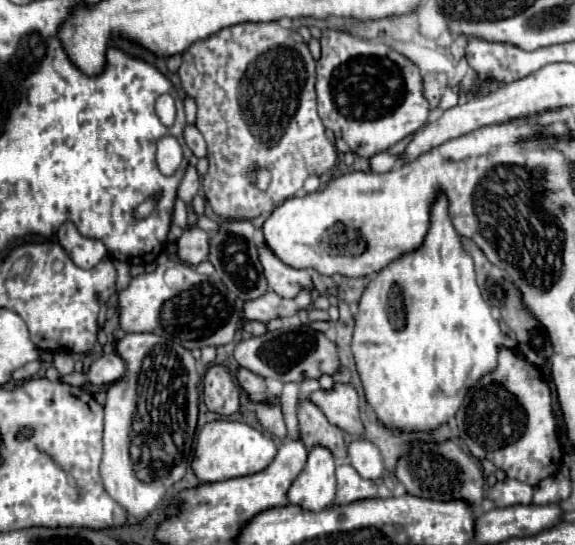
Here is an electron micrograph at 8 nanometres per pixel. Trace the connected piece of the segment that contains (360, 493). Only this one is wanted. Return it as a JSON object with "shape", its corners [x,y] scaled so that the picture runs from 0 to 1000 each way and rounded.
{"shape":[[[590,853],[586,857],[586,927],[603,927],[624,916],[645,916],[656,912],[656,890],[649,883],[631,879],[610,853]]]}

